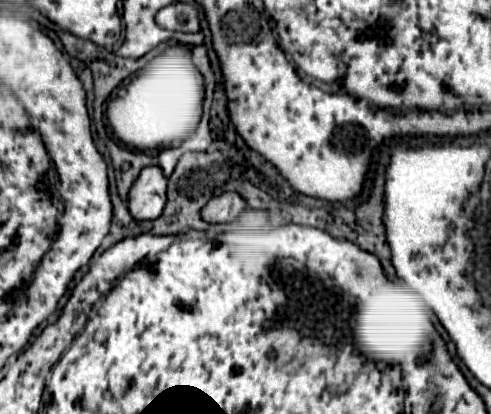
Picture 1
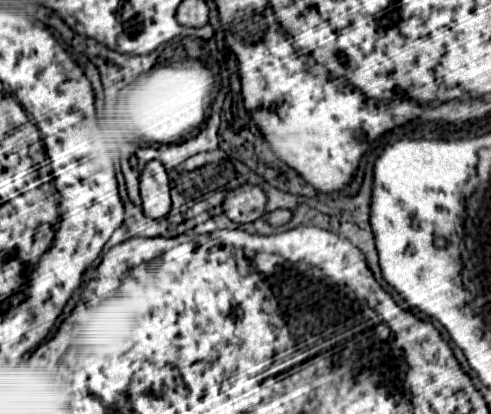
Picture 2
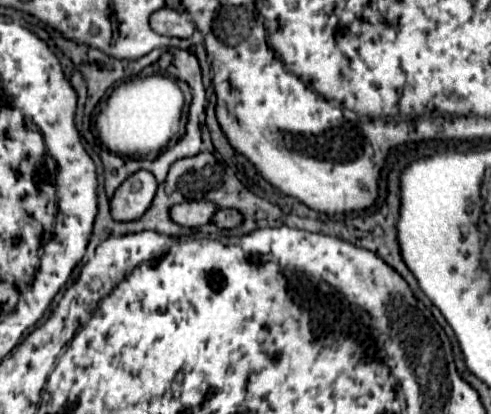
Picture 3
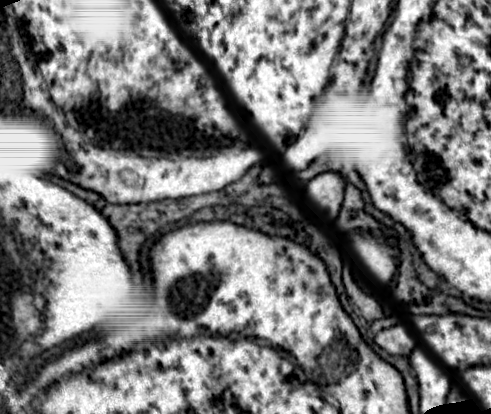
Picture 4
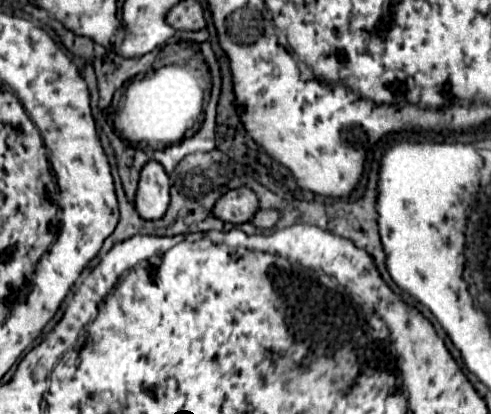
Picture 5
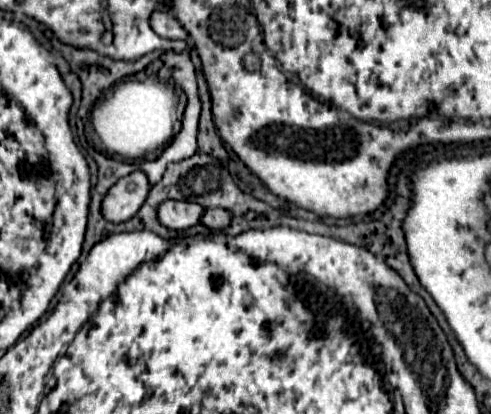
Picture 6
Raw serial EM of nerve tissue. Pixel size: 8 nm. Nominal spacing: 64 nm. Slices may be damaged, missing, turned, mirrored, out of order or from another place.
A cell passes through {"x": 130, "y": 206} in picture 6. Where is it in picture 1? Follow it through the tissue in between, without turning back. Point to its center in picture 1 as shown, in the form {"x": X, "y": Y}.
{"x": 147, "y": 198}

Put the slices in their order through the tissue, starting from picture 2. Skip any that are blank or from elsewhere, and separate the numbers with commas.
2, 5, 1, 4, 3, 6

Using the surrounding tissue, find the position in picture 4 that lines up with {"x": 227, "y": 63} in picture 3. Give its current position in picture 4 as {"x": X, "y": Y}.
{"x": 333, "y": 319}

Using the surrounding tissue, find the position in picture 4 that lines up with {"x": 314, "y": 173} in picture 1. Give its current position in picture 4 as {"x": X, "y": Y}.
{"x": 211, "y": 250}

